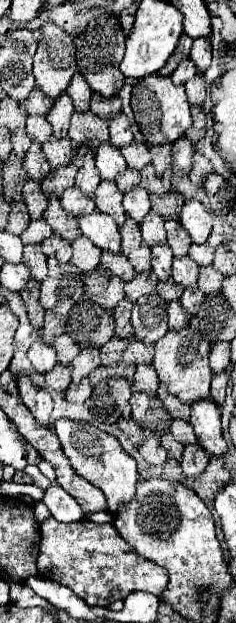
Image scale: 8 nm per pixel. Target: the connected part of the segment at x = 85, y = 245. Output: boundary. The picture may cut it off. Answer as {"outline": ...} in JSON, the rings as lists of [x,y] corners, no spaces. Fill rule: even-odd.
{"outline":[[[83,235],[75,237],[71,261],[81,271],[93,271],[99,265],[99,257],[101,257],[101,249],[97,245],[91,245],[91,241],[87,241],[87,237],[83,237]]]}

